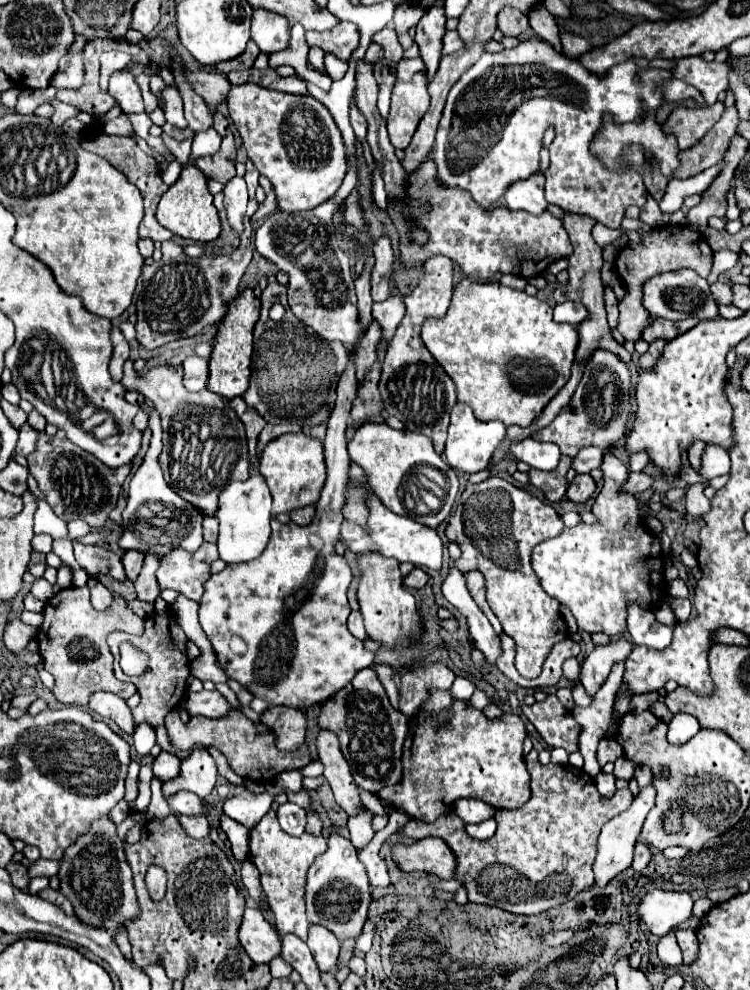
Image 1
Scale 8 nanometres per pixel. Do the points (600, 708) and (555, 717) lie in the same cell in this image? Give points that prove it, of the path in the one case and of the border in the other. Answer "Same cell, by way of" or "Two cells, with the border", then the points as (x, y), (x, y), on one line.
Two cells, with the border (570, 711), (571, 715), (573, 715), (577, 723), (579, 723), (579, 725), (582, 728), (582, 734), (579, 737), (579, 751)

